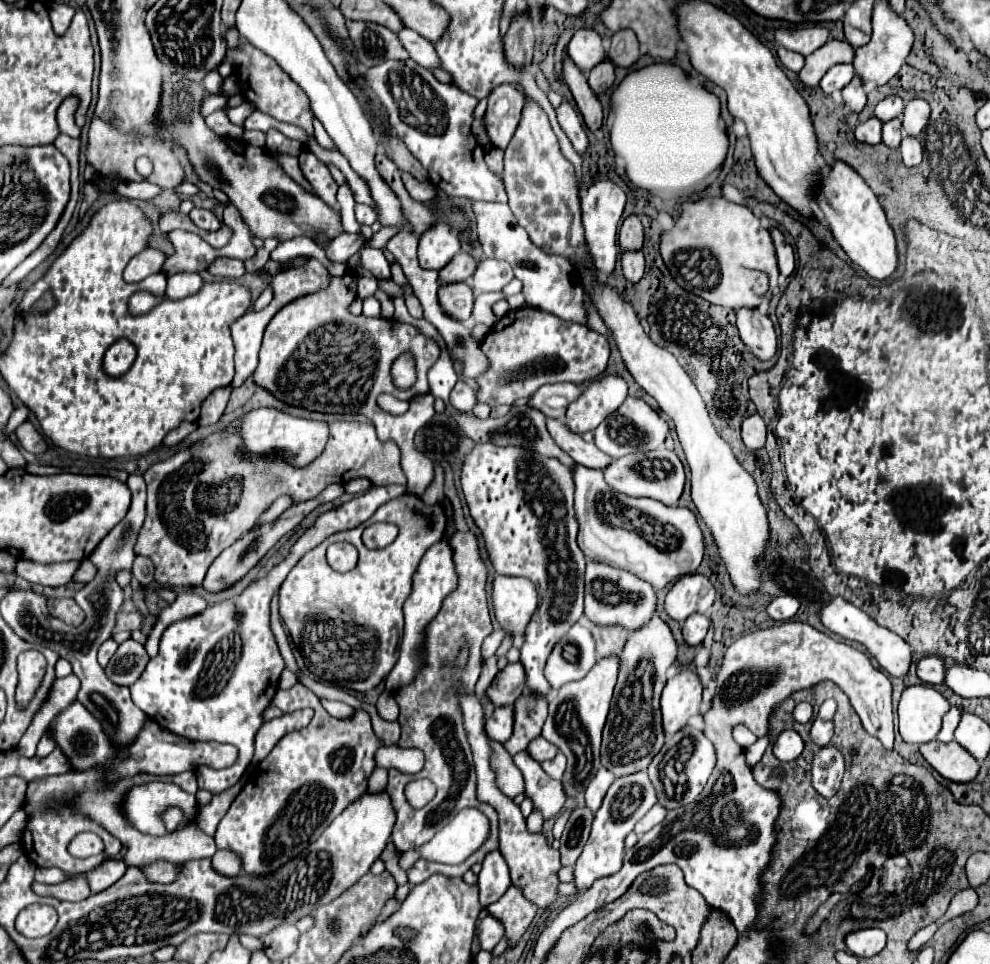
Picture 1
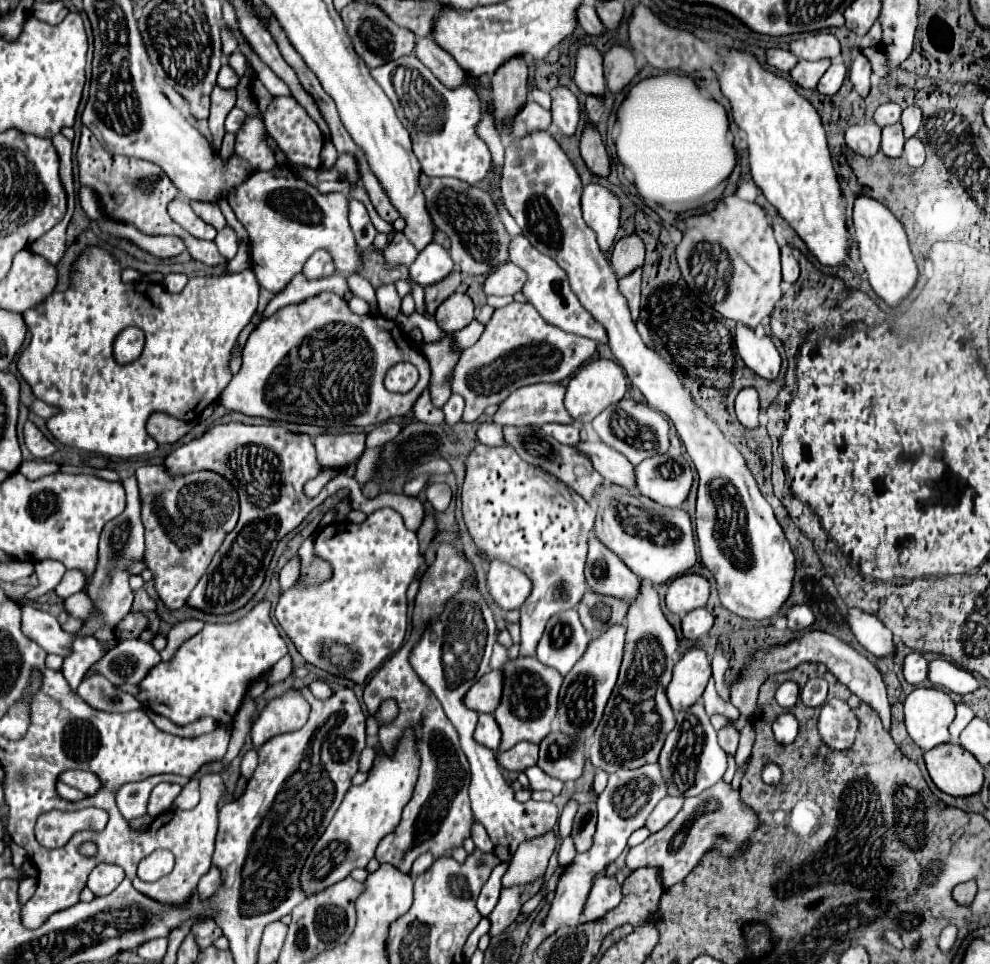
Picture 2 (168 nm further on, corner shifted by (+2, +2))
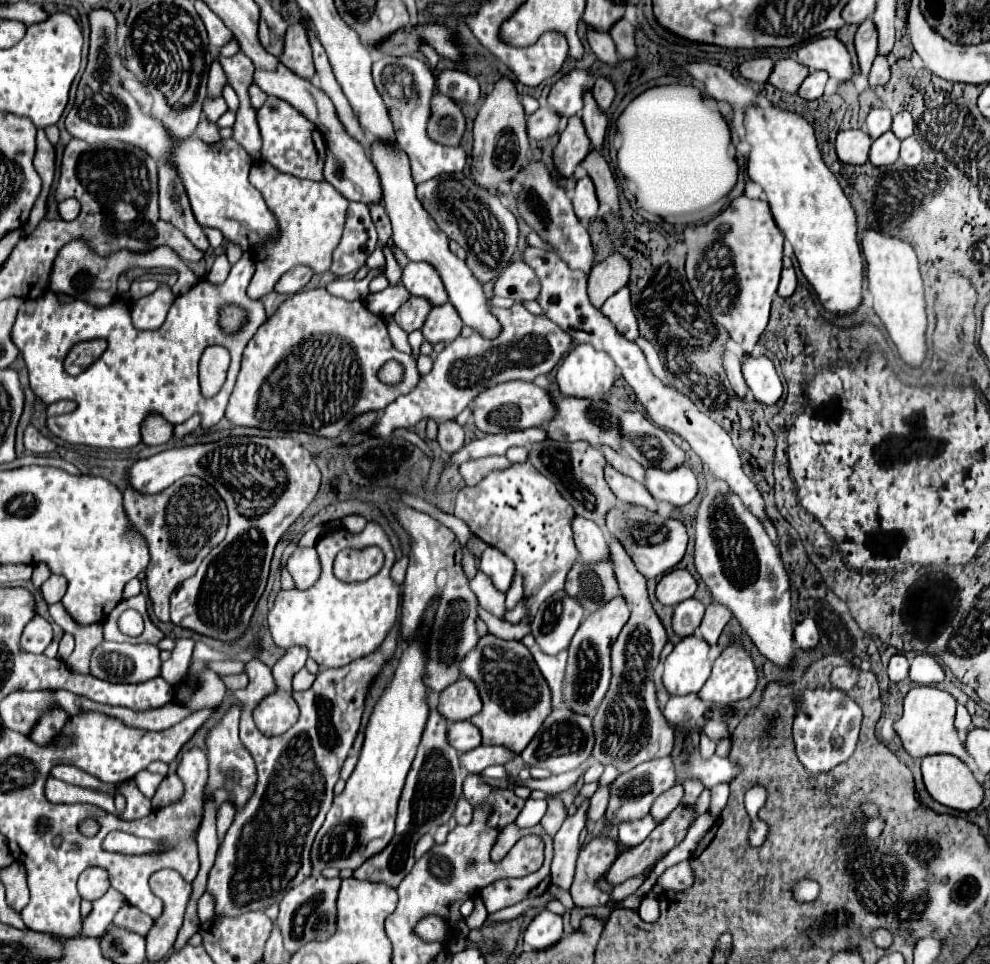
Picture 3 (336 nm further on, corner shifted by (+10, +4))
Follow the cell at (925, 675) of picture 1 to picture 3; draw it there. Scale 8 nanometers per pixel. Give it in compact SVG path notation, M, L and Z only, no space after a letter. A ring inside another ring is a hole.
M896 653L892 659L890 659L890 663L888 663L888 677L890 677L890 681L894 681L894 683L900 683L902 679L906 679L908 677L908 659L906 659L906 655L902 655L902 653Z

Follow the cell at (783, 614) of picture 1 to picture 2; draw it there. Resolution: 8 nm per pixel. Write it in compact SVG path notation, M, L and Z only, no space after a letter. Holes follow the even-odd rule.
M792 605L786 613L786 619L792 631L804 631L814 623L814 615L806 605Z

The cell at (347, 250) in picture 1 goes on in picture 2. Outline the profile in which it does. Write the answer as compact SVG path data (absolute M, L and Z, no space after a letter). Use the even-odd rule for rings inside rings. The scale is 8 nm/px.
M316 251L304 265L304 275L316 279L316 277L324 277L324 275L332 275L334 273L334 259L328 251Z

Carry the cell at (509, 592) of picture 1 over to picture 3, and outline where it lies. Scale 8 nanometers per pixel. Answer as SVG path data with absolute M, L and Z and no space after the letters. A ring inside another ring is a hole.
M486 547L480 553L480 557L478 557L478 569L484 575L488 575L492 579L494 587L498 591L502 591L502 593L510 587L512 577L516 573L512 561L504 553L500 553L496 547Z

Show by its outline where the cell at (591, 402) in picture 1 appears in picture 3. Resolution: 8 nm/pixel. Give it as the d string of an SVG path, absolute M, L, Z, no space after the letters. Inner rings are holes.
M588 343L570 349L556 373L562 393L574 397L600 397L612 387L614 379L616 365L612 357L604 351L596 351Z

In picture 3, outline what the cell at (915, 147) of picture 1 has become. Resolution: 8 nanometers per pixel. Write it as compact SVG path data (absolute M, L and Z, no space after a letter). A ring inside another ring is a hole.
M908 137L902 141L900 147L900 161L908 167L916 167L922 161L922 147L914 137Z

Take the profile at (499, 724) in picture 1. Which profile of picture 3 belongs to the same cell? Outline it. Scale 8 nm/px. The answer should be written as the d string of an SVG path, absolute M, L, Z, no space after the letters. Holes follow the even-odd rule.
M470 721L448 723L448 743L458 751L466 753L480 745L480 733Z

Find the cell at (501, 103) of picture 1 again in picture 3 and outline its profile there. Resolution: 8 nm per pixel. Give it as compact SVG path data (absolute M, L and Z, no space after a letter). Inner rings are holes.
M550 107L538 109L526 121L528 137L530 139L538 139L538 141L548 139L548 137L552 137L552 135L558 133L558 123L560 123L560 115L554 109L550 109Z

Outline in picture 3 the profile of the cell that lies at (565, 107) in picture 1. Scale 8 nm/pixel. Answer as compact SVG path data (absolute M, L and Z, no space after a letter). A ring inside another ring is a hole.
M572 69L556 81L548 95L548 105L562 117L572 117L584 107L584 93L594 87L594 79L588 69Z

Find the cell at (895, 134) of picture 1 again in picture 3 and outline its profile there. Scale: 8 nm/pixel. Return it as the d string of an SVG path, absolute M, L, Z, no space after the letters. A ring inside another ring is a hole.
M888 131L888 133L884 133L884 137L880 137L872 143L870 163L874 167L892 165L898 159L898 149L900 149L900 139L892 131Z

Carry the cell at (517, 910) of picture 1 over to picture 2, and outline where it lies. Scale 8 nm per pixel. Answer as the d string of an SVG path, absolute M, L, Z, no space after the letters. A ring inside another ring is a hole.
M552 831L550 835L544 835L544 839L522 843L502 877L502 887L512 887L520 883L528 885L542 879L548 867L548 859L554 853L554 847L556 847L556 835Z

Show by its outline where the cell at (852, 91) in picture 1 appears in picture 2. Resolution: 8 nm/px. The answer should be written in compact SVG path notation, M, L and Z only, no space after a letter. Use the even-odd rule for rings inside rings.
M858 55L850 67L850 83L860 97L866 97L870 91L870 63L864 55Z

